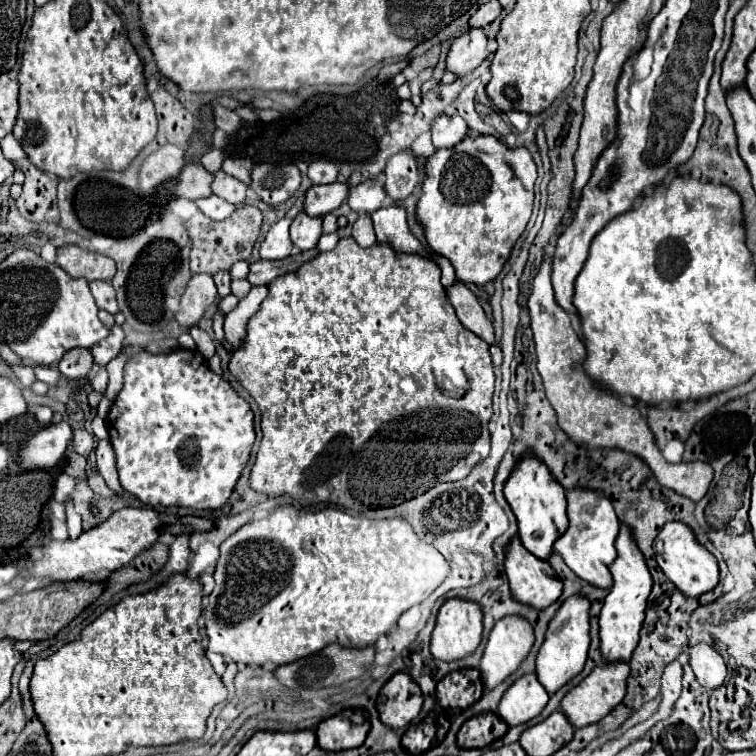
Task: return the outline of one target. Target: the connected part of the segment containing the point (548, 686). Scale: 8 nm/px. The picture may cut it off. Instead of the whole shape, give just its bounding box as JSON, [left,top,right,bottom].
[535,597,589,695]

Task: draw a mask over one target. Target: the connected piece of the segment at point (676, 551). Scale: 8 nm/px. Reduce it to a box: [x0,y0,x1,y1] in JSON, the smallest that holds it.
[653,521,719,597]

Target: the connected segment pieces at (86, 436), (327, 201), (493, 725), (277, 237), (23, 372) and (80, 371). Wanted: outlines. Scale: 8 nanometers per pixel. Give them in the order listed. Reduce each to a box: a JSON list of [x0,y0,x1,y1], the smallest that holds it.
[[73,429,95,457],[303,183,347,217],[457,713,507,749],[259,219,293,259],[11,365,35,387],[57,349,93,379]]

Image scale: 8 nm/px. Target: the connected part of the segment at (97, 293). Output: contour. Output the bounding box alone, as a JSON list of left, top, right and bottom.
[89,281,117,313]

